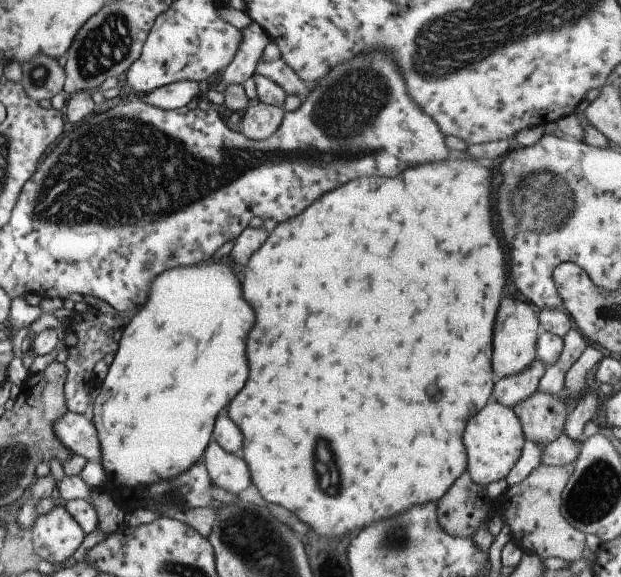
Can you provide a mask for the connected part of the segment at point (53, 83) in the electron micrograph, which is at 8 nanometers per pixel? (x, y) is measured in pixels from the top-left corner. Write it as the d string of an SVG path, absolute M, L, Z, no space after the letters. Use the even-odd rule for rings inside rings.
M36 55L30 61L22 63L20 83L24 93L38 102L40 99L50 99L62 93L64 71L56 59L46 55Z

